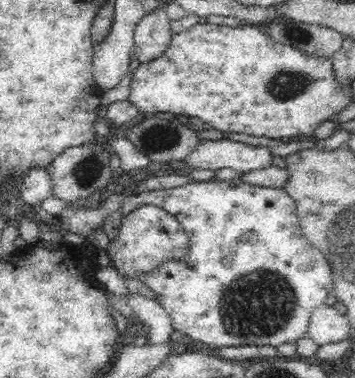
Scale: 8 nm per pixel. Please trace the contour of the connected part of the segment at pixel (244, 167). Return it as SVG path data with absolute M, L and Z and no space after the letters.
M229 139L202 140L186 158L184 170L232 168L238 173L252 172L270 165L273 153L268 147L252 146Z

